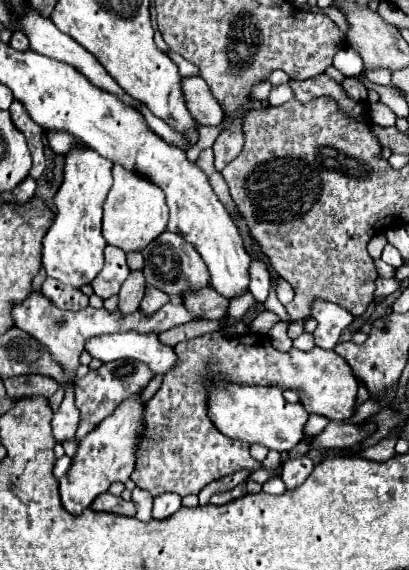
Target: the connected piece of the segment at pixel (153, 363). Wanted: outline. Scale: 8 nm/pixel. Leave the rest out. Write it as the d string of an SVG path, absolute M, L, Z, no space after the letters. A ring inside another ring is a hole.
M124 332L124 334L96 336L88 340L86 350L102 362L112 362L120 358L144 362L154 372L154 376L158 374L164 376L178 364L174 348L162 344L156 334L138 336L136 332Z

